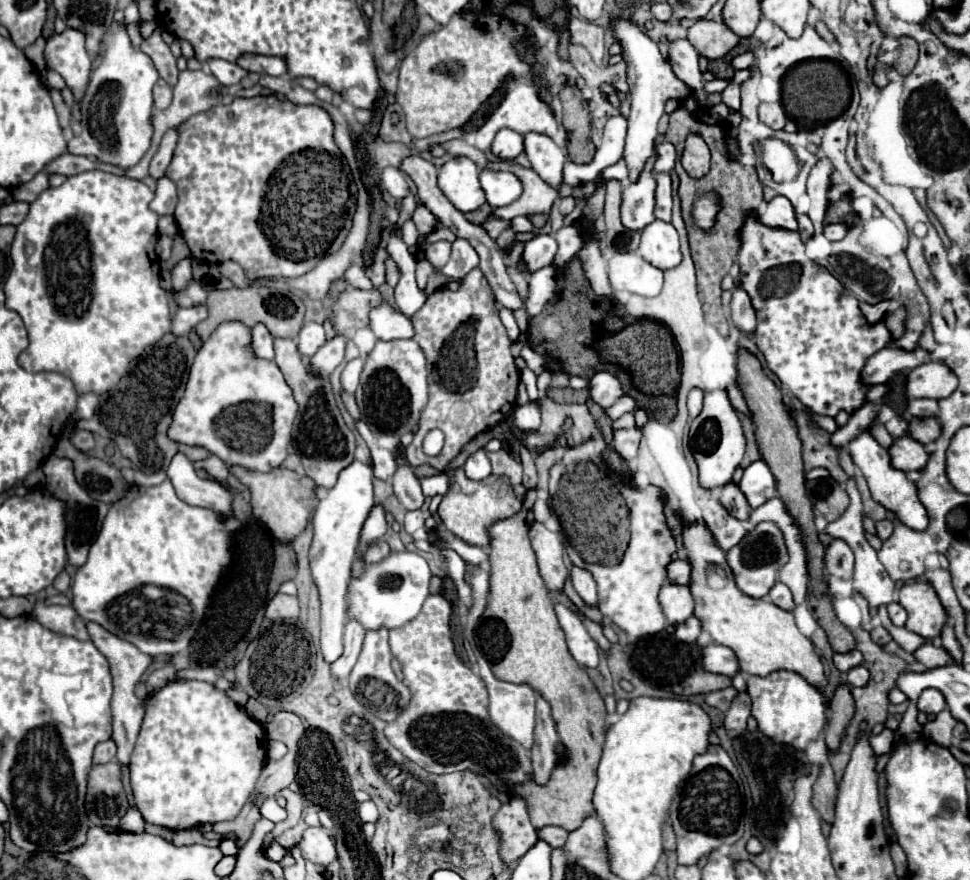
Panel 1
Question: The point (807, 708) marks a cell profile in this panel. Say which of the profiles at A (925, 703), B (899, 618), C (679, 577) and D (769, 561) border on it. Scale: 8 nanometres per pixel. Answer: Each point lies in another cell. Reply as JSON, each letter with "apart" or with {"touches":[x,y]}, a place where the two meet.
{"A":"apart","B":"apart","C":"apart","D":"apart"}

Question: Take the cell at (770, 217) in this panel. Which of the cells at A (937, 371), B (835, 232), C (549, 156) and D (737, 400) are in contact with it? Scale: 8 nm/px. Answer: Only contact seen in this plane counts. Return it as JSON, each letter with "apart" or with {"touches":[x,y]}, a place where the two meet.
{"A":"apart","B":"apart","C":"apart","D":"apart"}

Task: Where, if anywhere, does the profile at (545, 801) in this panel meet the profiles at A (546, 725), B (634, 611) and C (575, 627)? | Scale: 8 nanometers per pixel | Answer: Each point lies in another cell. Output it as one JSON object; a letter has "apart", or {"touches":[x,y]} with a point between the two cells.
{"A":{"touches":[551,716]},"B":"apart","C":{"touches":[564,636]}}

